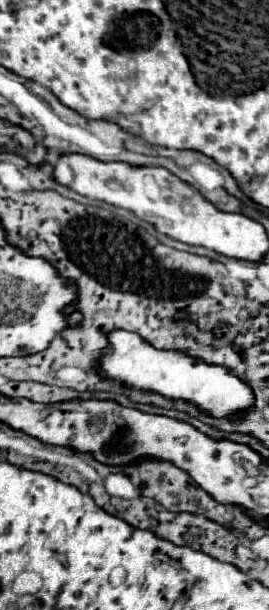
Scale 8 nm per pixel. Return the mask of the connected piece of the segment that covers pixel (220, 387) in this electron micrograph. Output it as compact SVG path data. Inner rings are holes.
M113 331L109 335L113 353L101 359L103 377L125 383L133 389L145 389L161 393L167 399L185 399L213 417L237 419L253 403L253 391L239 377L233 377L225 367L199 363L183 351L149 351L143 339L129 331ZM147 349L147 351L145 351Z

